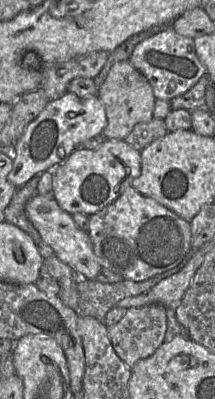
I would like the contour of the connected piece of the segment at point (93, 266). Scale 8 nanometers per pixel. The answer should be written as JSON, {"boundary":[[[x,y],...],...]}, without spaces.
{"boundary":[[[35,194],[27,202],[25,213],[34,228],[40,233],[42,240],[54,250],[58,259],[68,264],[79,278],[91,280],[96,278],[102,267],[93,252],[88,232],[80,229],[72,216],[64,211],[54,198]]]}

